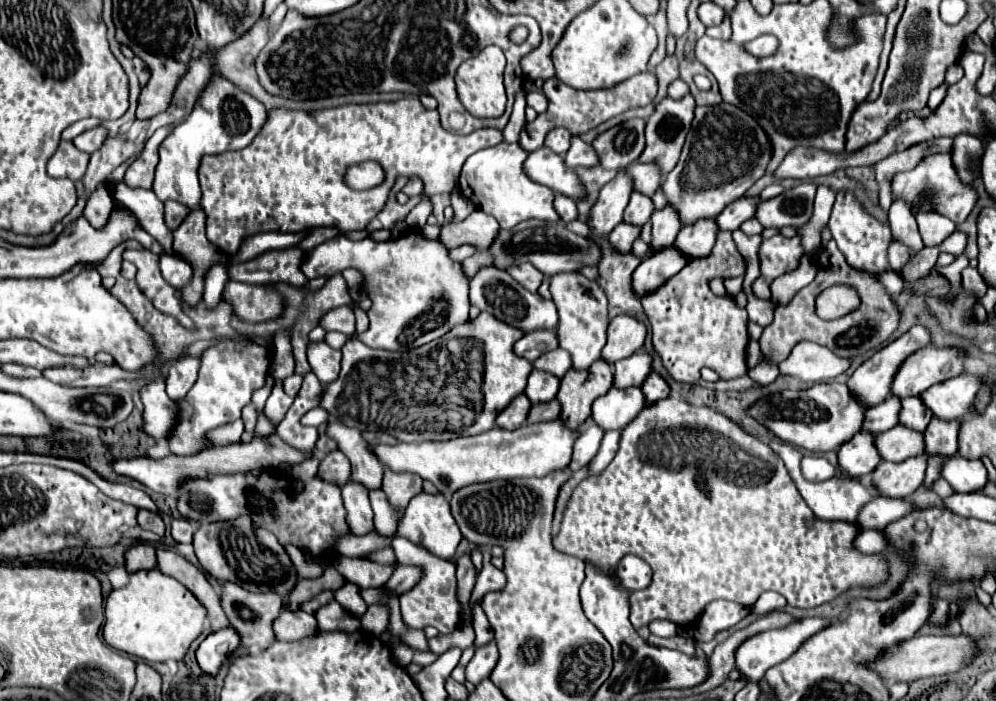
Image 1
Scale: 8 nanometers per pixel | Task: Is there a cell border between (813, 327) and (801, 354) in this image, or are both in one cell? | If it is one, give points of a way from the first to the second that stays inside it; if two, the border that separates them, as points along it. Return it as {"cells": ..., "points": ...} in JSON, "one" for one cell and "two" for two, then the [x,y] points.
{"cells":"two","points":[[782,361],[787,359],[794,345],[800,343],[800,341],[813,341],[818,343],[818,345],[827,347],[838,357],[851,360]]}

